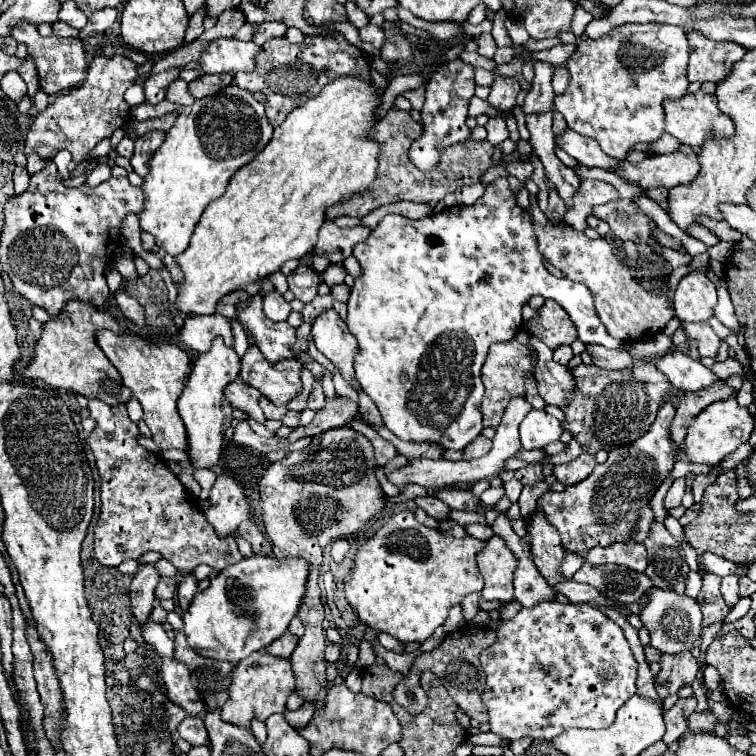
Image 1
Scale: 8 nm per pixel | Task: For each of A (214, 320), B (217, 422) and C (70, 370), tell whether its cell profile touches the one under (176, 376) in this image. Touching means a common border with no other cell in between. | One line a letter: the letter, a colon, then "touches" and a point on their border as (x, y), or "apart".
A: touches (183, 347)
B: touches (179, 412)
C: touches (109, 360)

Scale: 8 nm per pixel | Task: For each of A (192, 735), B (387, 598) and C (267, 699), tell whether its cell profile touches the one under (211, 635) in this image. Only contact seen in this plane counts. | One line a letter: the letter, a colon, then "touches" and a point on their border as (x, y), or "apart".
A: apart
B: apart
C: touches (249, 655)

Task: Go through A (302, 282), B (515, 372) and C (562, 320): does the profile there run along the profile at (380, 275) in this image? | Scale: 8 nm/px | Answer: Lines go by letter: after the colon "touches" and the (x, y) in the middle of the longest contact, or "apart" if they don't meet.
A: apart
B: touches (481, 378)
C: touches (567, 314)

